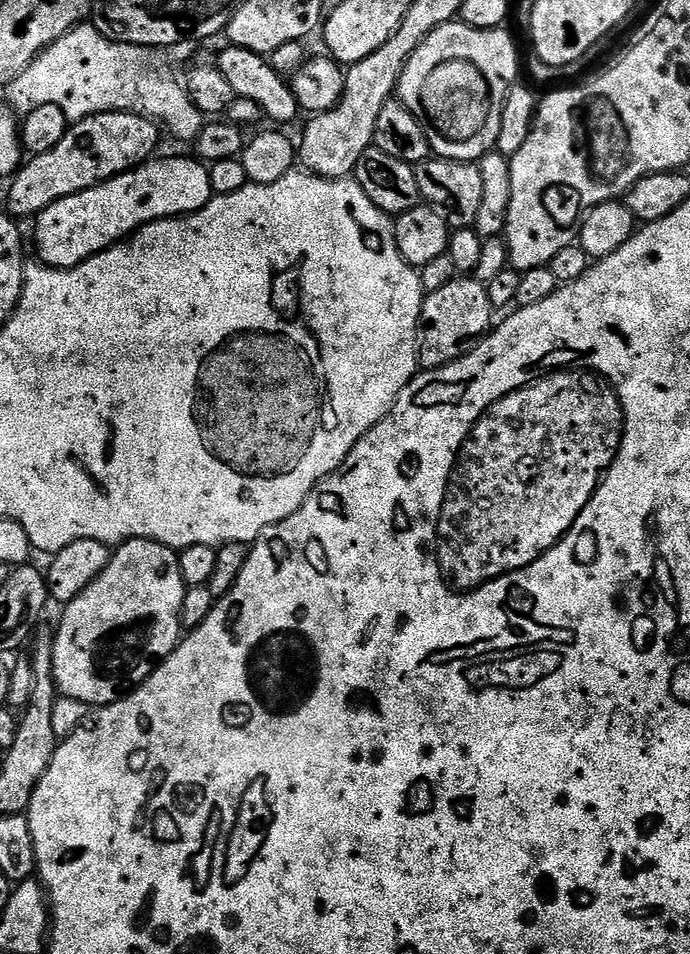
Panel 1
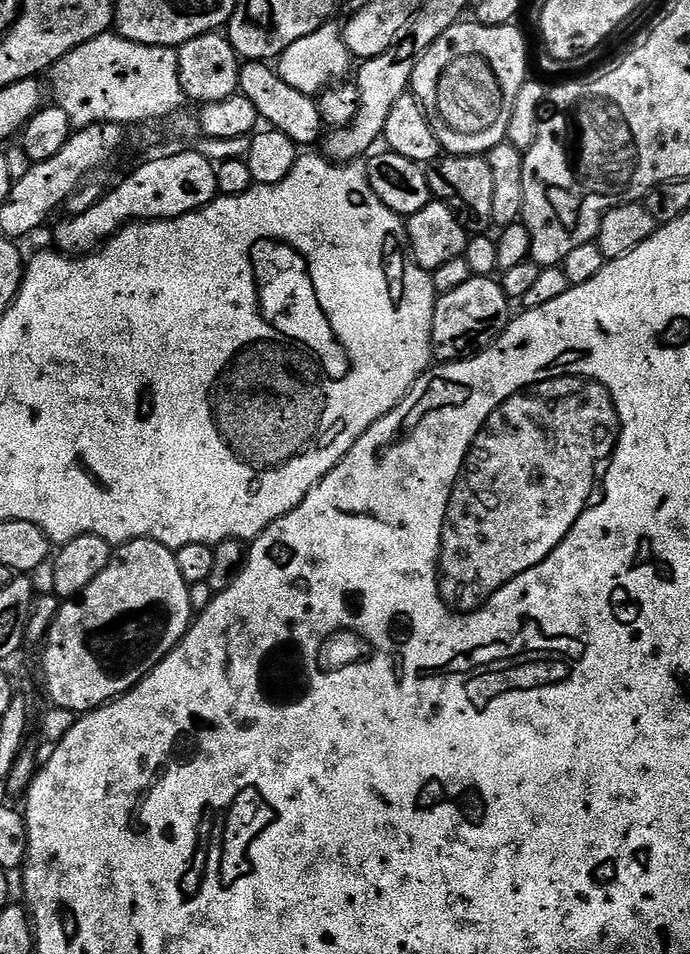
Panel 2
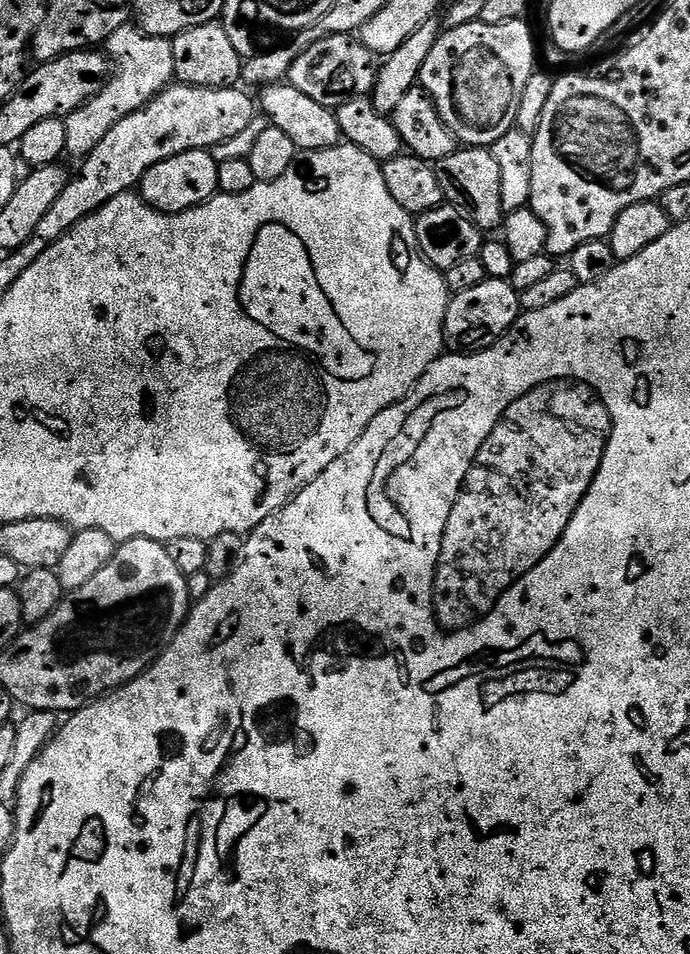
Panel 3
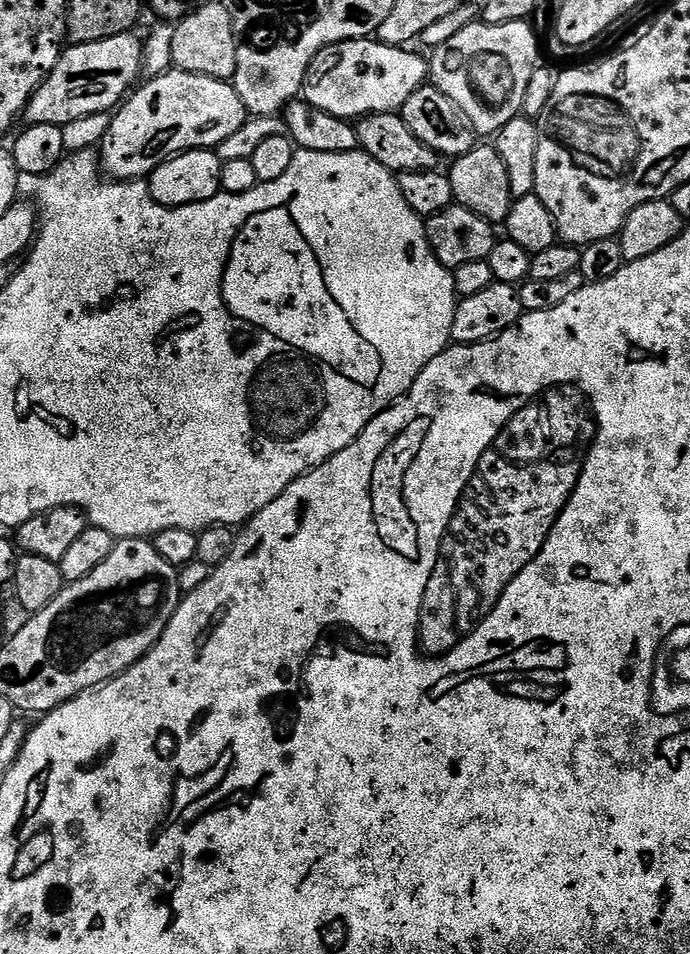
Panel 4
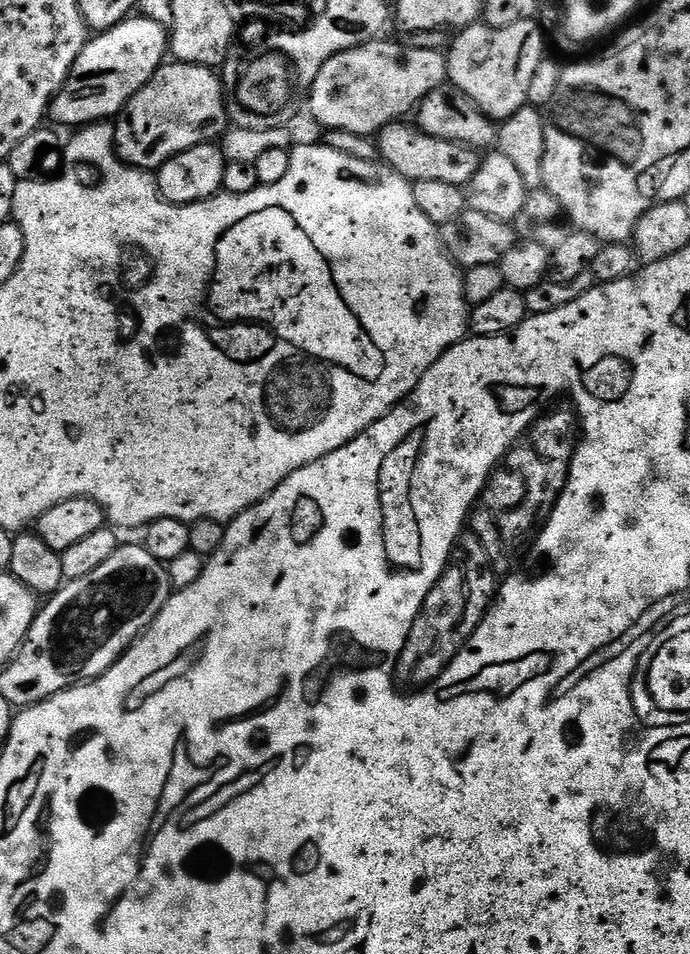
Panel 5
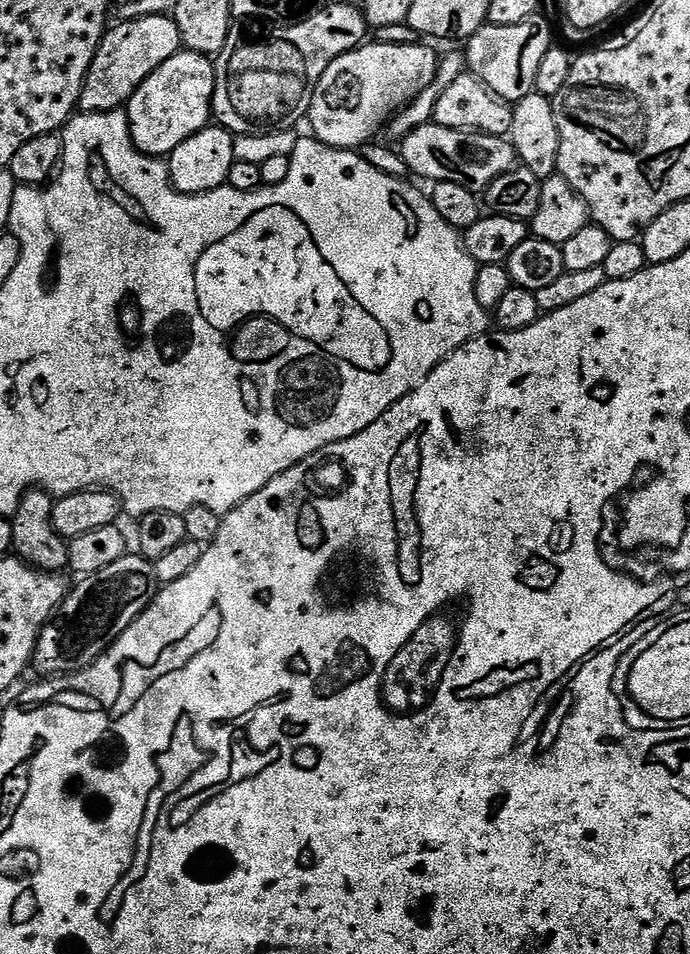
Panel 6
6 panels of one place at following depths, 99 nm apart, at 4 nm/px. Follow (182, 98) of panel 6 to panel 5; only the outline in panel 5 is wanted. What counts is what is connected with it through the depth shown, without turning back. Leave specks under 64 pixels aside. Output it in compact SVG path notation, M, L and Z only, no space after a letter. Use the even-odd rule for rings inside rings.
M168 62L130 98L115 121L116 152L133 168L159 170L171 156L224 136L229 124L221 77L197 64Z

